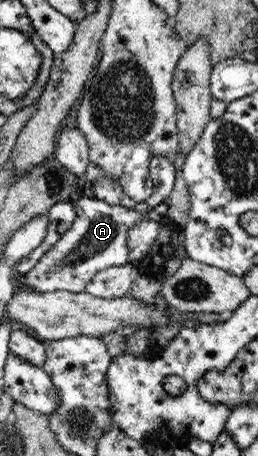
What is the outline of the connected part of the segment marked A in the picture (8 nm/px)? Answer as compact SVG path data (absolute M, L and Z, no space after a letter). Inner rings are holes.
M82 197L72 202L75 218L69 232L63 233L59 242L55 242L55 248L51 248L33 270L23 274L19 278L19 290L25 288L39 293L68 291L75 294L86 292L87 283L107 268L122 266L123 264L137 264L131 262L127 251L127 232L141 219L163 221L167 218L170 201L169 198L151 208L149 212L137 212L132 208L112 205L97 197Z

